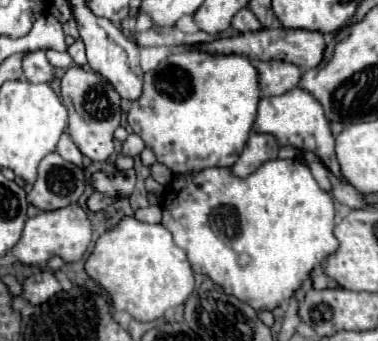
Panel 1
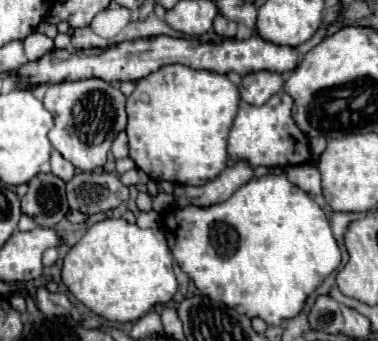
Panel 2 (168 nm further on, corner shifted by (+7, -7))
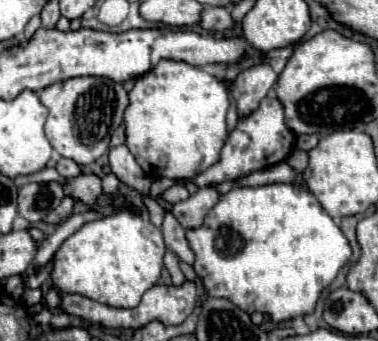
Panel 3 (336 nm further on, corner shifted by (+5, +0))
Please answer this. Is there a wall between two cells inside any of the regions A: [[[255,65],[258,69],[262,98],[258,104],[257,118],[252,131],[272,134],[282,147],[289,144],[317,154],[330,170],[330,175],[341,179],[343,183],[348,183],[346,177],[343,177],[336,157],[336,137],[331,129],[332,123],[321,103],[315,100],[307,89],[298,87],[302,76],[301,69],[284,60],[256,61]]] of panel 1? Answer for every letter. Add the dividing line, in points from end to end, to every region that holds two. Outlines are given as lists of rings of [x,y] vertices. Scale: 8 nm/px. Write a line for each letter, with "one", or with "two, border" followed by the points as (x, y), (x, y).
A: two, border (297, 87), (295, 86), (277, 95), (262, 96)

